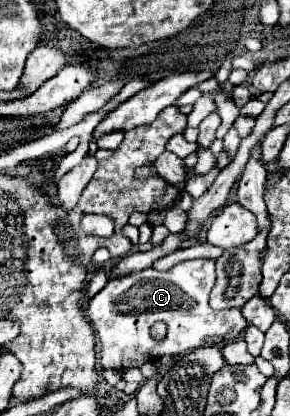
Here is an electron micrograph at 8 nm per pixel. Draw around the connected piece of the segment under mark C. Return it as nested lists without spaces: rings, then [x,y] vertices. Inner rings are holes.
[[[211,259],[181,261],[167,271],[155,271],[149,267],[149,269],[143,269],[141,273],[111,279],[105,285],[105,289],[99,291],[89,301],[89,309],[87,309],[91,325],[95,327],[101,341],[101,365],[105,369],[125,371],[129,367],[141,367],[147,361],[161,359],[163,355],[177,355],[177,353],[193,351],[205,345],[223,345],[223,343],[235,341],[247,327],[247,319],[243,317],[241,309],[213,311],[207,303],[213,285],[215,285],[215,261]],[[155,321],[163,321],[167,325],[167,337],[161,341],[155,341],[149,333],[149,327]]]

